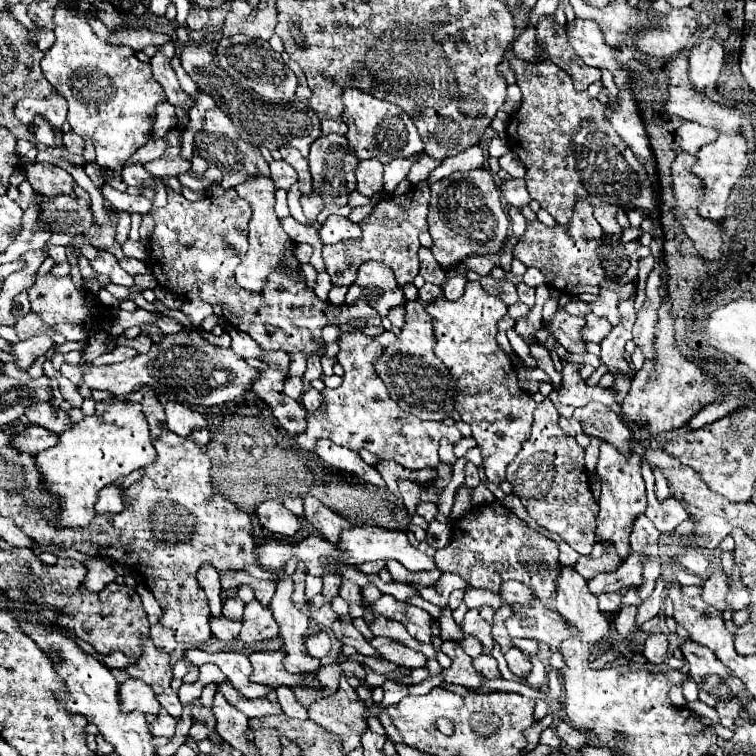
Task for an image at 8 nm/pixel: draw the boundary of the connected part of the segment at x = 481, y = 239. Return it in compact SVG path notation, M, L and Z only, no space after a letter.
M473 169L467 173L453 173L459 175L459 185L455 179L441 179L431 185L431 203L429 203L429 233L433 237L431 253L435 255L437 263L443 269L457 267L459 261L463 261L469 255L495 255L503 249L507 231L509 231L509 217L505 209L501 207L501 191L497 189L495 177L487 169Z

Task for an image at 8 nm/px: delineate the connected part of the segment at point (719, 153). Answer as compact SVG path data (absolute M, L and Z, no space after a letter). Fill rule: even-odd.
M719 135L715 143L705 145L697 151L697 161L693 165L693 173L701 179L705 195L701 205L697 207L697 213L711 221L721 221L725 217L727 199L731 193L731 187L737 183L737 175L743 175L747 167L747 141L743 135Z

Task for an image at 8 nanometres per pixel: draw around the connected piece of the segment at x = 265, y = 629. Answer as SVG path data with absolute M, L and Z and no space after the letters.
M253 599L251 603L245 605L241 623L243 623L243 627L241 627L241 633L237 639L243 643L255 643L255 641L279 637L279 627L273 619L273 613L269 611L269 607L263 607L257 599Z

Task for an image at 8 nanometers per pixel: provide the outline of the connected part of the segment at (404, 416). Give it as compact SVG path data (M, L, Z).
M357 331L357 333L345 333L345 335L341 335L339 347L341 347L341 351L337 355L337 361L345 369L343 385L337 387L337 389L325 389L323 391L325 405L321 405L315 413L309 413L305 433L295 437L299 447L303 447L305 451L313 451L315 449L315 439L331 439L333 443L337 443L341 447L347 447L347 449L353 449L353 451L357 451L359 447L365 447L373 455L383 457L383 459L393 459L393 461L397 461L399 465L403 465L407 469L437 467L437 463L439 463L439 455L437 455L439 441L445 437L451 443L457 443L461 439L459 429L455 425L443 425L439 421L423 421L423 419L419 419L415 415L409 415L389 397L387 387L383 385L383 381L379 379L379 375L373 369L373 361L377 357L381 357L381 353L383 353L383 347L377 341L373 341L371 337L367 337L367 335Z

